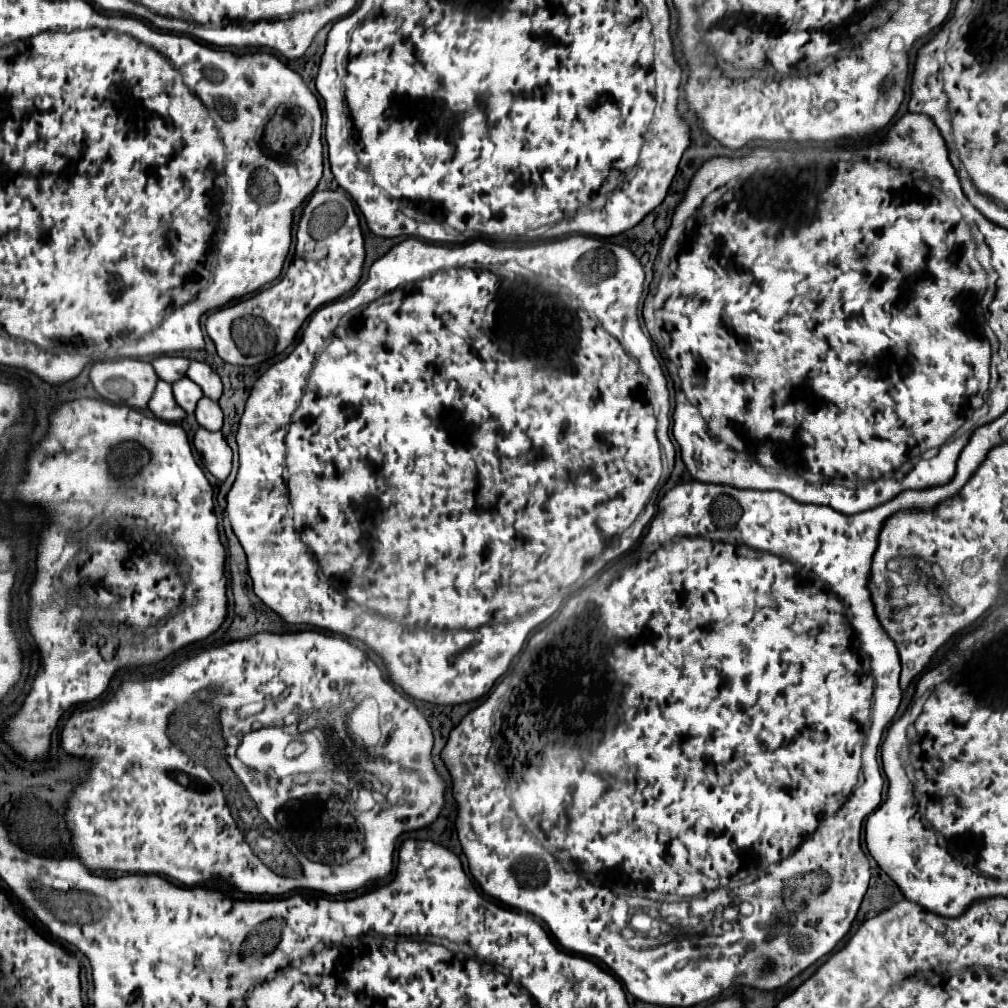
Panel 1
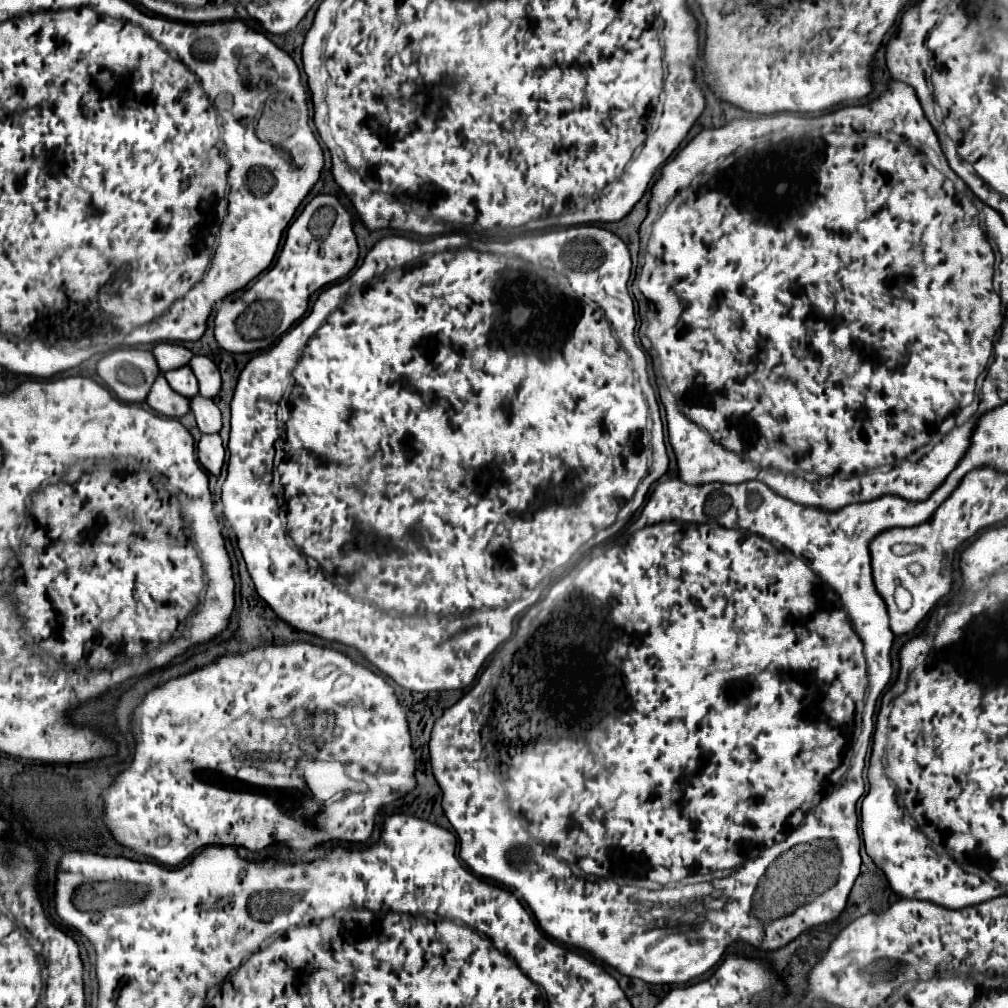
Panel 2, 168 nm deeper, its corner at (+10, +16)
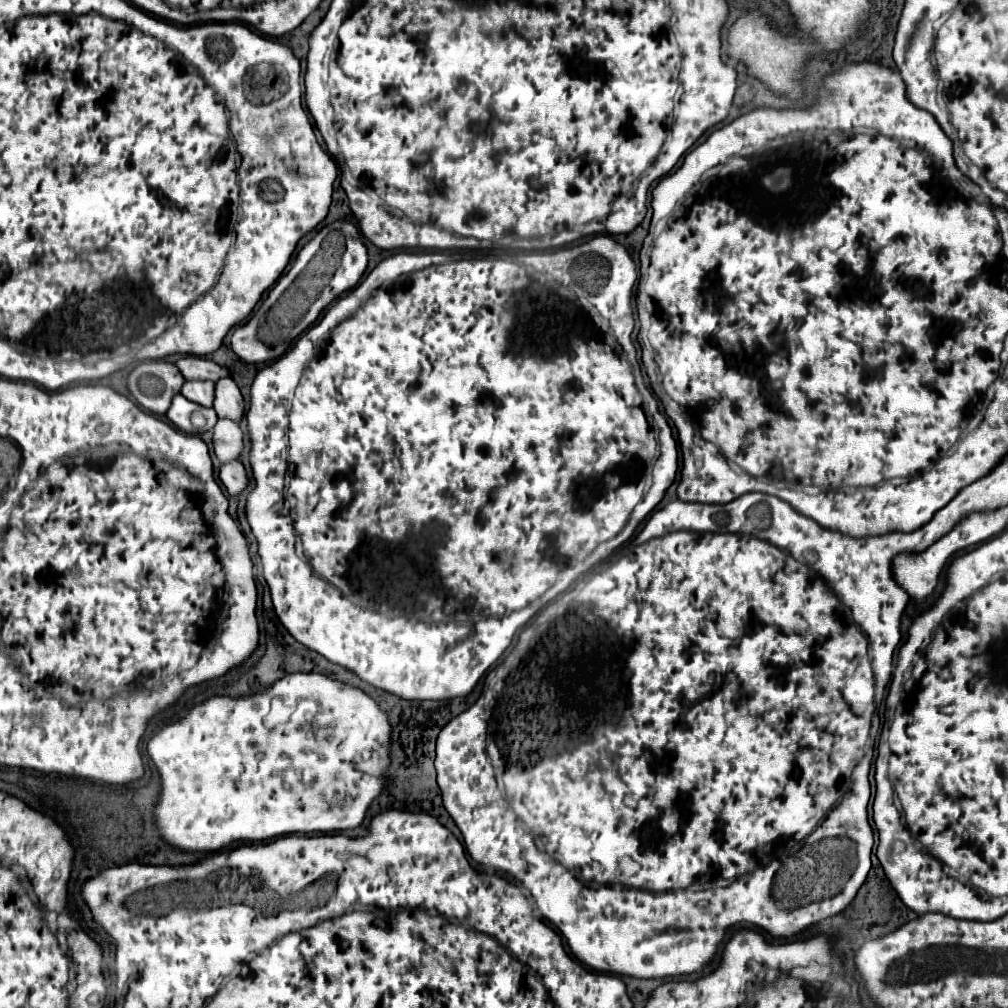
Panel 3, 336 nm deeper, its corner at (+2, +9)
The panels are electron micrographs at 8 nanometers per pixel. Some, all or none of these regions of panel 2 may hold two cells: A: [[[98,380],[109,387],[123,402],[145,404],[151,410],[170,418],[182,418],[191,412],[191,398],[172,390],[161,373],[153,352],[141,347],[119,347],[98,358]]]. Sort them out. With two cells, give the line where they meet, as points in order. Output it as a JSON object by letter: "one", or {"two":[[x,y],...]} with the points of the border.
{"A":{"two":[[161,373],[153,381],[144,400],[145,403]]}}

